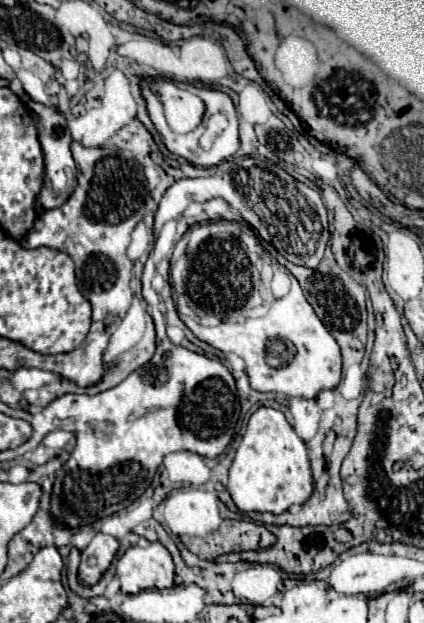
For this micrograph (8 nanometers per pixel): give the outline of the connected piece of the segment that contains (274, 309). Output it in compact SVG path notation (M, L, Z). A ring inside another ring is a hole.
M264 251L260 257L252 259L256 271L252 273L254 291L246 301L244 309L240 309L234 317L236 321L220 321L214 327L204 327L204 323L198 321L196 313L192 317L184 311L184 307L180 307L184 306L183 303L176 303L176 293L173 293L176 309L180 319L200 341L206 341L208 345L224 353L236 353L244 359L252 389L312 399L322 389L334 389L340 383L340 347L322 325L322 321L316 317L310 303L304 299L304 293L296 279L291 280L293 275L272 256L267 258L267 254L269 253ZM271 279L273 280L270 286ZM283 297L284 299L281 299Z

